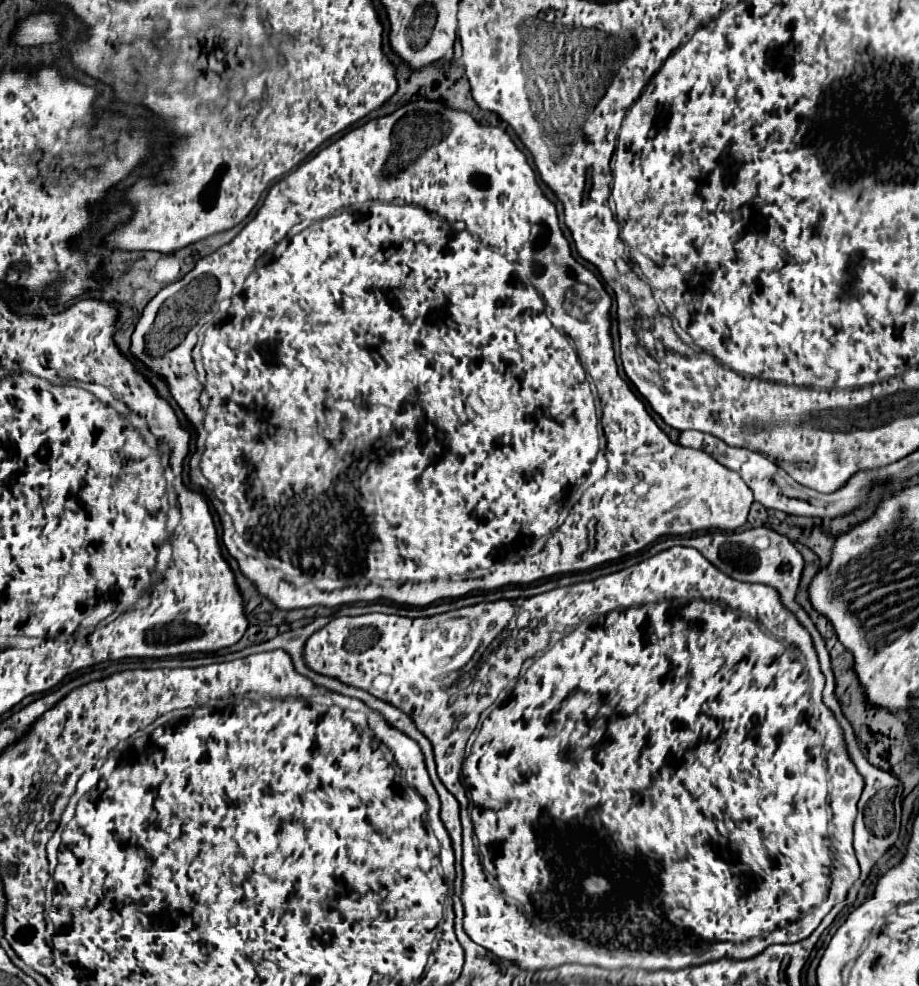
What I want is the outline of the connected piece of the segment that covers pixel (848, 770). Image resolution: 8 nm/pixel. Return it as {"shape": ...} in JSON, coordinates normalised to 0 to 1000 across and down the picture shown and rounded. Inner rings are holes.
{"shape":[[[733,554],[733,556],[727,556],[727,558],[720,558],[720,560],[716,560],[716,562],[714,562],[714,564],[709,564],[709,566],[705,566],[705,568],[701,568],[701,570],[696,570],[696,572],[692,572],[692,574],[686,574],[686,576],[679,576],[679,578],[675,578],[675,580],[668,580],[668,582],[662,582],[662,584],[653,584],[653,586],[649,586],[649,588],[642,588],[642,590],[631,590],[631,592],[622,592],[622,594],[614,594],[614,596],[605,596],[605,598],[601,598],[601,600],[592,600],[592,602],[585,602],[585,604],[579,604],[579,606],[564,606],[564,609],[540,609],[540,611],[524,611],[524,613],[516,613],[516,615],[507,615],[507,617],[501,617],[501,619],[492,619],[492,621],[483,621],[483,623],[474,623],[474,625],[468,625],[468,627],[440,627],[440,625],[420,625],[420,623],[396,623],[396,625],[368,625],[368,627],[363,627],[363,629],[361,629],[361,631],[357,631],[357,633],[355,633],[355,635],[353,635],[353,637],[348,637],[348,639],[346,639],[346,641],[342,641],[342,643],[339,643],[339,645],[337,645],[337,647],[335,647],[335,649],[333,649],[333,653],[331,653],[331,665],[329,665],[329,667],[331,667],[331,673],[333,673],[333,675],[335,675],[335,677],[337,677],[337,680],[342,680],[342,682],[346,682],[346,684],[350,684],[350,686],[359,686],[359,688],[366,688],[366,690],[370,690],[370,692],[372,692],[372,694],[379,694],[379,696],[387,696],[387,698],[392,698],[392,700],[396,700],[396,702],[400,702],[400,704],[405,704],[405,706],[407,706],[407,708],[413,708],[413,710],[418,710],[418,712],[422,712],[422,714],[427,714],[427,716],[429,716],[429,718],[433,718],[433,720],[437,720],[437,722],[440,722],[440,724],[444,724],[444,726],[446,726],[446,728],[448,728],[448,730],[450,730],[450,734],[453,734],[453,738],[455,738],[455,740],[457,740],[457,742],[459,742],[459,744],[461,744],[461,746],[464,746],[464,748],[466,748],[466,751],[468,751],[468,753],[470,753],[470,757],[472,757],[472,767],[474,767],[474,777],[477,777],[477,787],[479,787],[479,789],[481,789],[481,793],[483,793],[483,797],[485,797],[485,799],[487,799],[487,801],[490,801],[490,803],[492,803],[492,805],[494,805],[494,807],[496,807],[496,811],[498,811],[498,813],[501,813],[501,817],[503,817],[503,826],[501,826],[501,828],[503,828],[503,840],[505,840],[505,874],[503,874],[503,876],[505,876],[505,903],[503,903],[503,915],[505,915],[505,943],[507,943],[507,947],[509,947],[509,949],[511,949],[511,951],[514,951],[514,953],[516,953],[516,955],[518,955],[518,957],[522,957],[522,959],[527,959],[527,961],[529,961],[529,963],[533,963],[533,966],[535,966],[535,968],[540,968],[540,970],[544,970],[544,972],[548,972],[548,974],[557,974],[557,976],[561,976],[561,978],[564,978],[564,980],[568,980],[568,982],[570,982],[570,984],[588,984],[588,982],[592,982],[592,980],[609,980],[609,978],[622,978],[622,976],[627,976],[627,978],[649,978],[649,980],[655,980],[655,982],[664,982],[664,984],[668,984],[668,982],[703,982],[703,984],[720,984],[720,982],[725,982],[725,984],[736,984],[736,982],[749,982],[749,980],[757,980],[757,978],[768,978],[768,976],[773,976],[773,974],[783,974],[783,972],[788,972],[788,970],[792,970],[792,972],[803,972],[803,974],[812,974],[812,972],[818,972],[818,970],[823,970],[823,968],[827,968],[827,966],[829,966],[829,963],[831,963],[831,961],[834,961],[834,959],[838,959],[838,957],[860,957],[860,955],[871,955],[871,953],[875,953],[875,951],[879,951],[879,949],[881,949],[881,947],[884,947],[884,945],[886,945],[886,943],[888,943],[888,941],[890,941],[890,937],[892,937],[892,935],[894,935],[894,931],[897,931],[897,929],[899,929],[899,927],[901,927],[901,925],[903,925],[903,923],[905,923],[905,919],[908,919],[908,917],[912,917],[912,915],[916,915],[916,913],[918,913],[918,911],[921,911],[921,907],[923,907],[923,903],[925,903],[925,899],[927,899],[927,897],[929,897],[929,895],[931,895],[931,892],[934,892],[934,888],[936,888],[936,878],[934,878],[934,872],[931,872],[931,868],[929,868],[929,860],[927,860],[927,846],[929,846],[929,842],[928,842],[928,838],[929,838],[929,832],[931,832],[931,826],[934,826],[934,817],[931,817],[931,815],[934,815],[934,811],[936,811],[936,805],[938,805],[938,799],[940,799],[940,791],[938,791],[938,789],[936,789],[936,785],[931,785],[931,779],[929,779],[929,777],[927,777],[927,773],[923,773],[923,763],[921,763],[921,761],[918,761],[918,746],[916,746],[916,744],[914,744],[914,736],[912,736],[912,732],[910,732],[910,730],[908,730],[908,724],[905,724],[905,722],[904,722],[904,720],[903,720],[903,719],[902,719],[902,718],[901,718],[901,717],[900,717],[900,716],[899,716],[899,715],[898,715],[898,714],[897,714],[897,712],[896,712],[896,710],[894,710],[894,703],[896,703],[896,699],[897,699],[897,696],[898,696],[898,687],[897,687],[897,685],[896,685],[896,684],[894,684],[894,682],[893,682],[893,680],[892,680],[892,674],[891,674],[891,670],[890,670],[890,666],[889,666],[889,662],[888,662],[888,659],[886,659],[886,655],[884,655],[884,647],[881,647],[881,643],[879,643],[879,641],[877,641],[877,639],[875,639],[875,637],[873,637],[873,635],[871,635],[871,633],[868,633],[868,631],[866,631],[866,629],[864,629],[864,627],[862,627],[862,623],[857,623],[857,619],[853,619],[853,615],[849,615],[849,606],[844,606],[844,598],[840,598],[840,596],[838,596],[838,594],[831,594],[831,592],[814,592],[814,590],[805,590],[805,588],[799,588],[799,586],[792,586],[792,584],[790,584],[790,582],[788,582],[788,580],[783,580],[783,578],[781,578],[781,576],[779,576],[779,574],[775,574],[775,572],[773,572],[773,570],[770,570],[770,568],[768,568],[768,566],[766,566],[766,564],[764,564],[764,562],[762,562],[762,560],[757,560],[757,558],[753,558],[753,556],[744,556],[744,554]],[[601,641],[612,641],[612,643],[616,643],[616,645],[614,645],[614,647],[612,647],[612,649],[609,649],[609,651],[605,651],[605,653],[603,653],[603,655],[601,655],[601,657],[596,657],[596,659],[594,659],[594,655],[596,655],[596,651],[598,651],[598,643],[601,643]],[[518,659],[520,659],[520,673],[518,673],[518,675],[516,675],[516,680],[518,680],[518,682],[516,682],[516,690],[518,690],[518,694],[520,694],[520,696],[518,696],[518,704],[516,704],[516,706],[511,706],[511,704],[509,704],[509,718],[516,718],[516,724],[520,724],[520,722],[524,722],[524,720],[527,720],[527,718],[529,718],[529,716],[531,716],[531,714],[535,714],[535,712],[538,712],[538,710],[540,710],[540,706],[542,706],[542,704],[544,704],[544,702],[546,702],[546,700],[548,700],[548,698],[551,698],[551,694],[553,694],[553,692],[557,692],[557,690],[561,690],[561,688],[564,688],[564,684],[566,684],[566,677],[568,677],[568,673],[570,673],[570,671],[572,671],[572,669],[575,669],[575,667],[579,667],[579,665],[581,665],[581,663],[583,663],[583,661],[588,661],[588,659],[594,659],[594,661],[592,661],[592,663],[590,663],[590,665],[588,665],[588,669],[583,669],[583,671],[581,671],[581,673],[579,673],[579,675],[577,675],[577,677],[575,677],[575,682],[572,682],[572,684],[570,684],[570,686],[568,686],[568,688],[564,688],[564,692],[561,692],[561,696],[559,696],[559,700],[557,700],[557,704],[555,704],[555,708],[553,708],[553,712],[551,712],[551,714],[548,714],[548,716],[544,716],[544,718],[540,718],[540,720],[538,720],[538,722],[535,722],[535,726],[533,726],[533,728],[531,728],[531,732],[527,732],[527,734],[524,734],[524,738],[522,738],[522,742],[520,742],[520,748],[518,748],[518,757],[516,757],[516,763],[511,763],[511,767],[507,767],[507,769],[505,769],[505,759],[507,759],[507,751],[509,751],[509,746],[511,746],[511,744],[514,744],[514,740],[516,740],[516,736],[518,736],[518,734],[496,734],[496,732],[520,732],[520,726],[509,726],[509,722],[479,722],[479,702],[481,702],[481,700],[479,700],[479,698],[483,698],[483,696],[487,696],[487,694],[490,694],[490,692],[492,692],[492,690],[496,690],[496,688],[501,688],[501,684],[505,684],[505,682],[509,682],[509,667],[514,667],[514,665],[516,665],[516,663],[518,663]],[[516,844],[517,844],[517,847],[518,847],[518,849],[519,849],[519,851],[520,851],[520,853],[521,853],[521,854],[524,854],[524,856],[522,856],[522,860],[524,860],[524,862],[527,862],[527,874],[529,874],[529,888],[531,888],[531,890],[533,890],[533,892],[535,892],[535,895],[540,895],[540,899],[542,899],[542,901],[544,901],[544,903],[546,903],[546,907],[544,907],[544,903],[540,903],[540,901],[538,901],[538,899],[535,899],[535,897],[533,897],[533,895],[531,895],[531,892],[529,892],[529,890],[527,890],[527,880],[524,880],[524,878],[522,878],[522,868],[520,868],[520,860],[518,860],[518,856],[516,856]],[[570,929],[572,929],[572,931],[575,931],[575,935],[577,935],[577,939],[570,939]],[[786,955],[794,955],[794,957],[803,957],[803,961],[783,961],[783,957],[786,957]]]}

